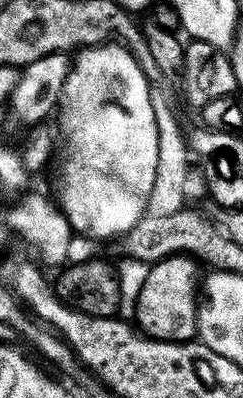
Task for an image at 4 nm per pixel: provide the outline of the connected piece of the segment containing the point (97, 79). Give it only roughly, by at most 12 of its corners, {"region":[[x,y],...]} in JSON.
{"region":[[122,46],[73,55],[59,203],[75,233],[145,215],[158,134]]}

